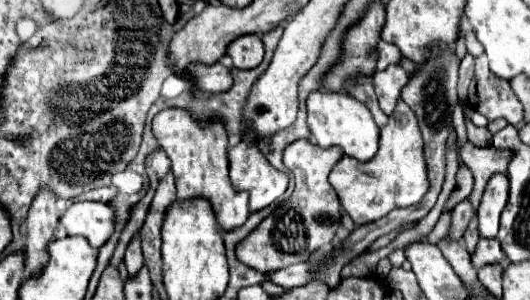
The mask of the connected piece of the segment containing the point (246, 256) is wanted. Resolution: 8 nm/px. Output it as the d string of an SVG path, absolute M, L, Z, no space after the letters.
M308 139L294 141L284 149L284 165L294 173L296 179L294 193L284 205L280 205L280 209L276 207L244 241L238 243L236 257L244 265L260 273L276 271L306 261L314 249L328 245L336 237L342 205L336 197L336 191L328 183L328 173L342 155L344 153L340 153L340 149L320 149Z

